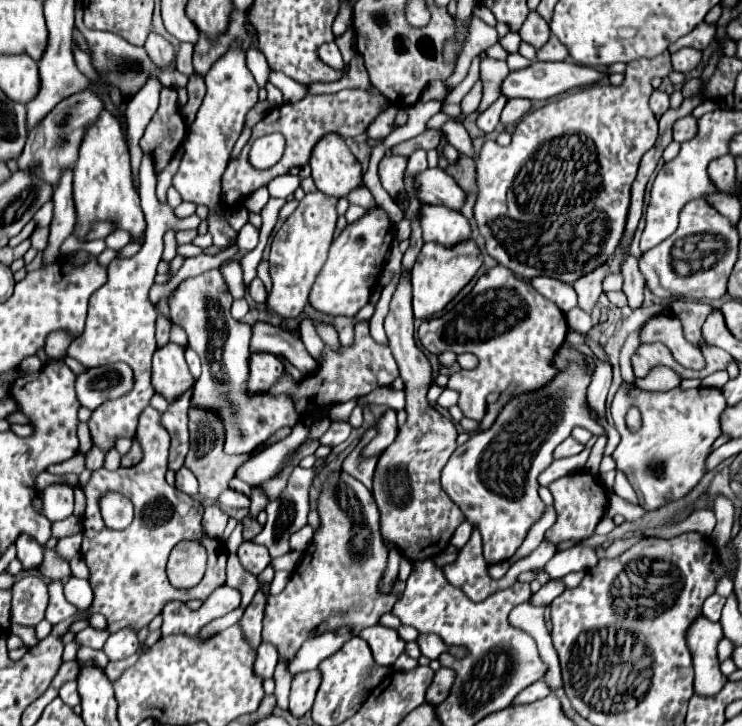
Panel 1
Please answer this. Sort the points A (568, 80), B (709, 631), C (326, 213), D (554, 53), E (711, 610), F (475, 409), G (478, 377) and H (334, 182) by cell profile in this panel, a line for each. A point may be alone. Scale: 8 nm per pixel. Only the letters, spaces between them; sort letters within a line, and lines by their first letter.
A
B
C
D
E
F G
H

